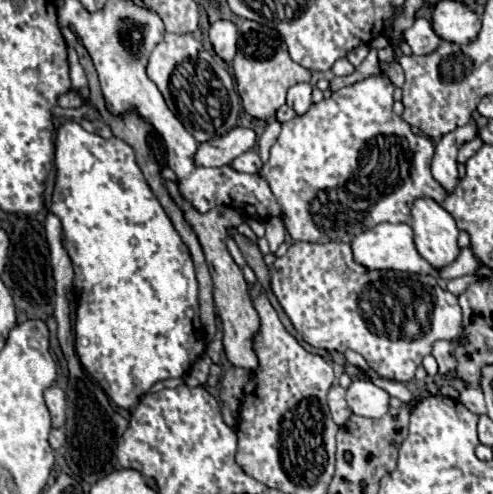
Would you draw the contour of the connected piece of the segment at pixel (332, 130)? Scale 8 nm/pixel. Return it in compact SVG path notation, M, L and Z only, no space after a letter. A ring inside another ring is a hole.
M380 74L334 92L330 98L314 104L306 114L282 124L282 132L260 174L270 184L270 190L282 208L282 220L292 240L312 244L348 242L352 236L374 228L376 224L408 222L410 204L422 196L420 192L430 192L430 198L436 202L446 198L444 188L430 174L434 156L432 140L414 134L410 126L394 114L392 94L394 84Z

